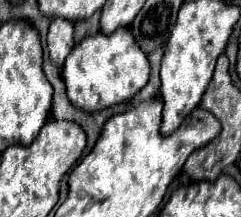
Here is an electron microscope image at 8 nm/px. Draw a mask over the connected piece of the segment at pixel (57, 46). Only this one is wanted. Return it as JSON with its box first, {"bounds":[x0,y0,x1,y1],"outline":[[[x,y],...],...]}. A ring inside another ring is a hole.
{"bounds":[48,17,74,67],"outline":[[[62,17],[54,19],[48,31],[48,51],[50,51],[52,63],[62,67],[72,47],[74,47],[74,23]]]}

